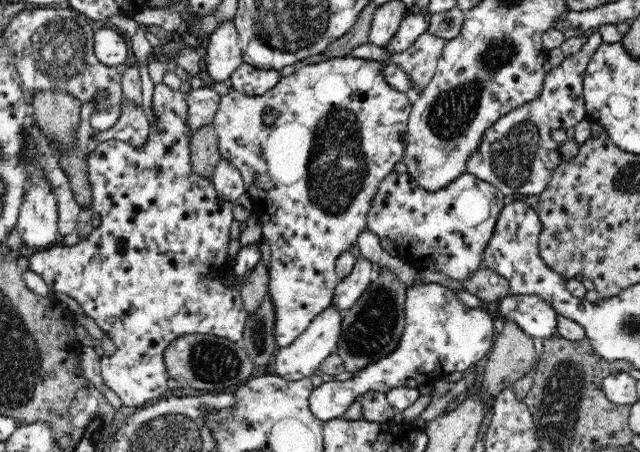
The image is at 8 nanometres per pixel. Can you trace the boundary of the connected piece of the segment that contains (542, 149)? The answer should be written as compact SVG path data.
M593 32L588 38L575 55L567 56L561 66L546 73L543 91L535 101L517 107L487 131L477 153L467 163L470 174L494 185L505 196L542 195L563 160L560 145L552 138L551 131L573 128L586 119L583 72L604 43L599 32Z

